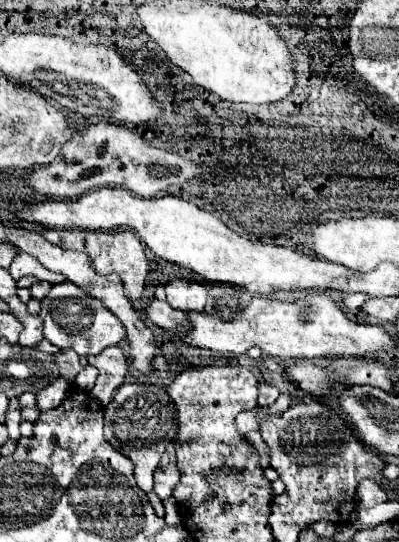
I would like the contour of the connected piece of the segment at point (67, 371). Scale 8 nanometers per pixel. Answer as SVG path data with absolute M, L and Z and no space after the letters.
M62 349L62 351L58 351L54 357L56 357L56 367L60 369L60 375L62 375L64 379L68 379L70 383L74 383L76 375L82 371L80 357L78 357L76 353L72 353L72 349L70 349L70 351Z

